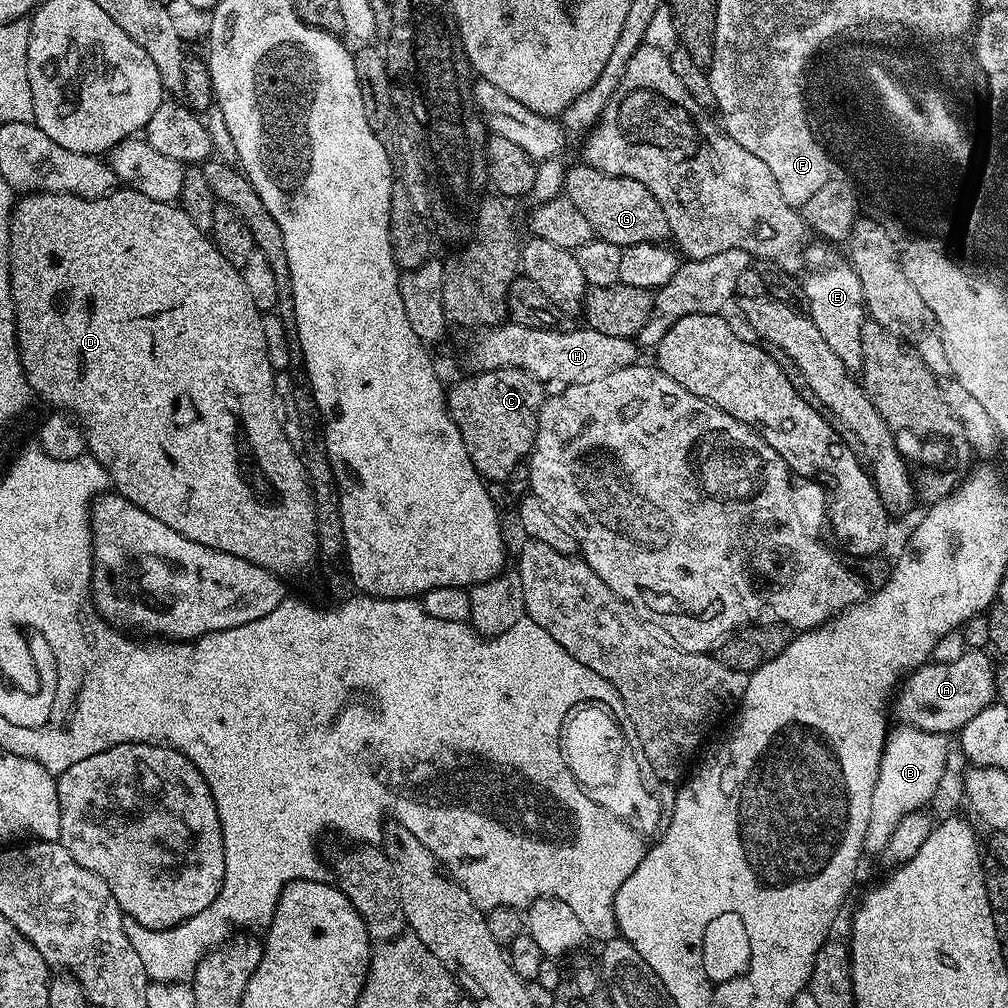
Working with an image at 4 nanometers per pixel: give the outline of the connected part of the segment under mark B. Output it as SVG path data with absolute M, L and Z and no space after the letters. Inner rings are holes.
M911 726L897 729L884 743L874 798L870 798L870 822L864 839L864 851L868 854L880 854L898 822L911 812L919 812L925 807L924 803L939 790L944 780L944 767L948 764L947 735Z

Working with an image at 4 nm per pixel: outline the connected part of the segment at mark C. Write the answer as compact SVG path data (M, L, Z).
M495 368L489 372L468 374L465 380L457 382L446 392L448 414L458 426L462 438L466 442L466 450L470 454L470 462L484 477L485 481L513 479L520 464L520 456L527 451L528 444L535 439L536 415L546 399L545 385L521 368Z

